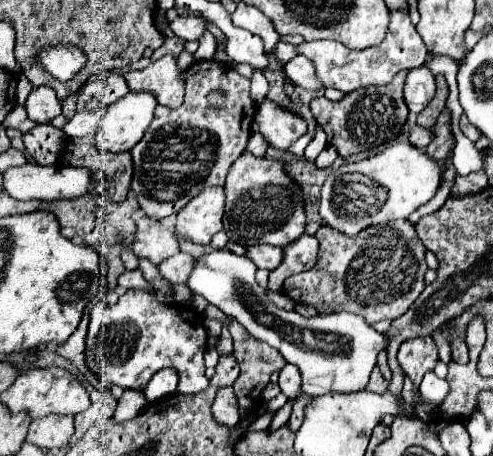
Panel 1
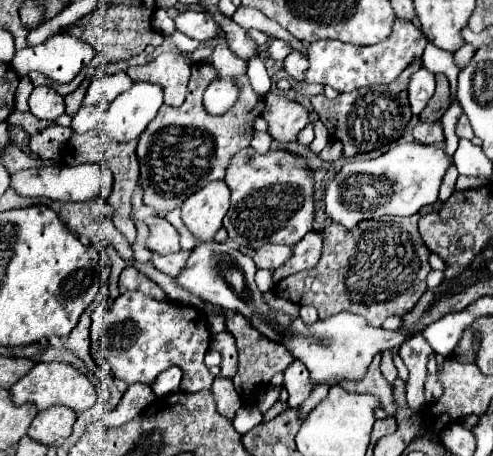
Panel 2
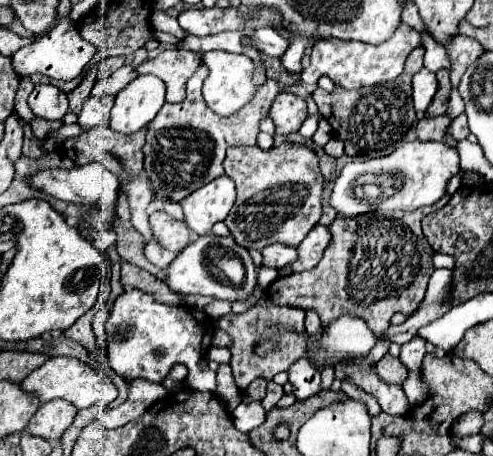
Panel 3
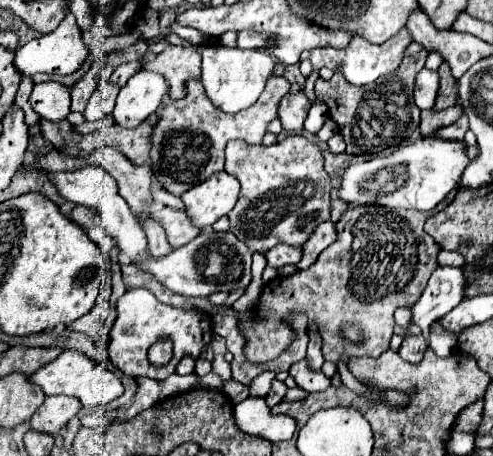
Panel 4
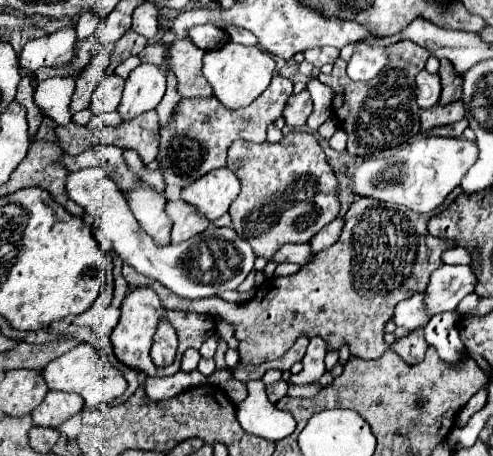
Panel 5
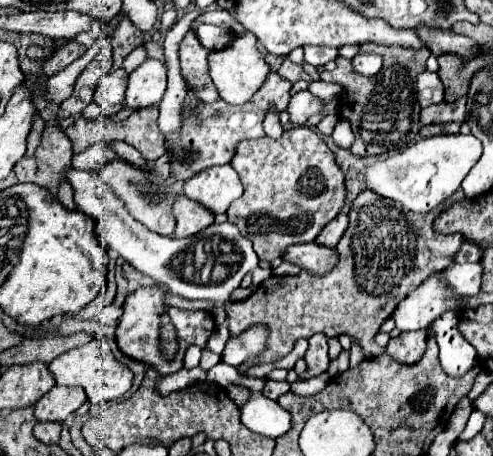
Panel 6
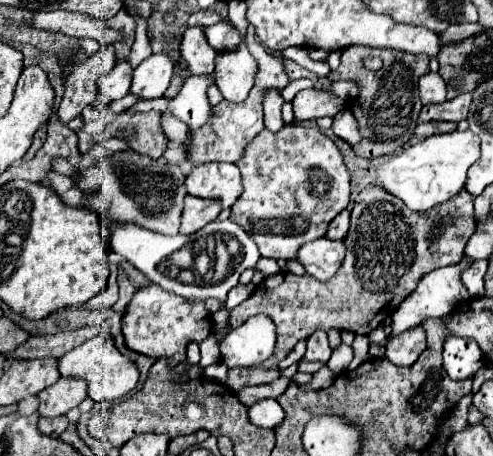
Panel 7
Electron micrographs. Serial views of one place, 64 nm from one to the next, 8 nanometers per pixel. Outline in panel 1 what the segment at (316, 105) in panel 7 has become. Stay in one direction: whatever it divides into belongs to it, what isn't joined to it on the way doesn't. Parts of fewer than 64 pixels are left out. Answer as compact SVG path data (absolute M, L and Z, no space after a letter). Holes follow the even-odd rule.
M270 100L258 104L254 122L258 122L258 130L268 146L278 150L286 150L292 142L306 134L306 122L300 116L278 108Z

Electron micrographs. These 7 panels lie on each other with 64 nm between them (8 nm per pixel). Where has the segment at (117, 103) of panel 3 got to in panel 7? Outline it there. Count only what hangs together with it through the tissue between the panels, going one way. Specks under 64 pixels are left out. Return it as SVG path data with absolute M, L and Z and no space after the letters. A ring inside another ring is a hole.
M152 54L132 72L130 92L142 100L162 98L170 86L174 64L166 54Z

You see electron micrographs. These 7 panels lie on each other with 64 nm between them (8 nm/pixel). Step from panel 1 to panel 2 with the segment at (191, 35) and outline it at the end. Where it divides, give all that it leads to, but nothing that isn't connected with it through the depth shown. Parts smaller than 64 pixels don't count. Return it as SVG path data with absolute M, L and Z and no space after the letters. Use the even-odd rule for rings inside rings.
M188 10L178 14L176 22L176 30L184 32L184 34L196 34L197 41L205 41L216 36L216 32L220 30L220 26L214 22L214 18L210 14L206 14L204 10Z

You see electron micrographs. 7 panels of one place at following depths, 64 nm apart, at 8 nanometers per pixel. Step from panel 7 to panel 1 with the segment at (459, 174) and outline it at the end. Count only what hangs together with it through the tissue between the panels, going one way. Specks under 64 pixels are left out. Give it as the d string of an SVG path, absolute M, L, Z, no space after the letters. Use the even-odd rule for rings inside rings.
M410 113L404 130L392 142L380 146L380 152L357 162L346 162L336 168L320 192L320 216L324 224L344 236L356 236L370 226L380 226L390 220L408 218L416 208L426 204L438 190L440 170L434 160L424 156L424 150L412 148L408 140L410 127L417 115Z

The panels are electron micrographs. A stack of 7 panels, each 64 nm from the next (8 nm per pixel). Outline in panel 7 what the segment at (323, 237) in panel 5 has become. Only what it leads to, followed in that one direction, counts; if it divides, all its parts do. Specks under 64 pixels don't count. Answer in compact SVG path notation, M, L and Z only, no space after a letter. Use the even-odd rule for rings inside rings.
M344 210L344 212L340 212L340 216L336 216L336 220L332 220L332 224L328 226L324 238L342 240L348 234L348 224L350 224L350 212Z

